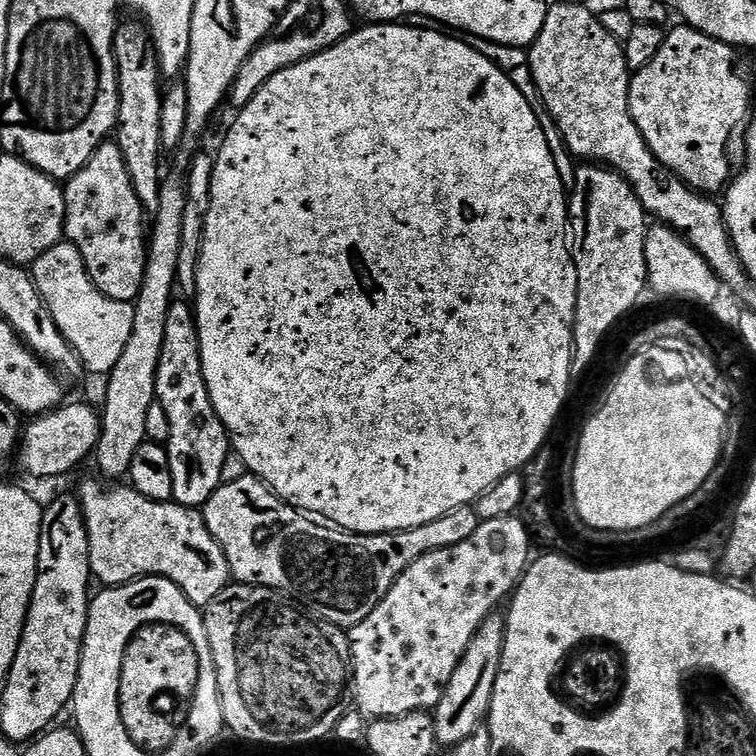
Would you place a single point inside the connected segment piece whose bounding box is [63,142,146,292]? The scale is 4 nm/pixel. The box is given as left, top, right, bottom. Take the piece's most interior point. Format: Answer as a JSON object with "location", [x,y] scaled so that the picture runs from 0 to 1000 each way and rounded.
{"location":[132,266]}

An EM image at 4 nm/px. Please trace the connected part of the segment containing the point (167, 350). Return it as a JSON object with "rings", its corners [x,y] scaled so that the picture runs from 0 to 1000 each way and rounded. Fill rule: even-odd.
{"rings":[[[238,399],[229,401],[228,409],[222,413],[222,430],[220,431],[220,447],[214,452],[214,463],[209,474],[209,495],[206,496],[206,526],[214,537],[214,542],[220,542],[220,553],[225,553],[225,579],[220,589],[222,604],[225,606],[225,632],[230,632],[230,653],[228,661],[234,667],[239,667],[243,672],[269,673],[270,665],[275,663],[287,648],[291,647],[294,636],[298,634],[296,618],[302,614],[302,603],[304,604],[304,583],[302,571],[296,566],[296,561],[288,553],[288,548],[283,542],[283,532],[278,532],[278,521],[272,516],[272,500],[267,495],[267,468],[265,467],[265,443],[262,442],[262,431],[259,430],[259,419],[255,409],[249,407]]]}

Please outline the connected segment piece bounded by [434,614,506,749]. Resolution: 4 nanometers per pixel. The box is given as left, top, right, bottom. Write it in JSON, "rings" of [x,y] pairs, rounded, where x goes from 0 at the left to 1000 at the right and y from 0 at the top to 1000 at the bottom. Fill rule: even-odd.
{"rings":[[[652,812],[638,825],[632,839],[627,839],[616,865],[611,868],[611,876],[606,878],[606,886],[601,886],[601,897],[595,897],[574,939],[578,985],[594,991],[603,984],[614,983],[622,976],[622,971],[631,968],[644,954],[653,918],[653,902],[659,897],[659,886],[664,876],[668,829],[668,816]]]}

